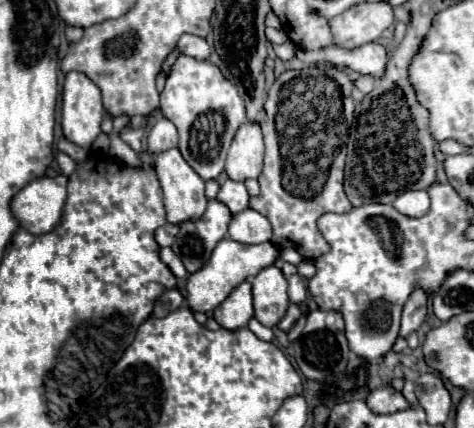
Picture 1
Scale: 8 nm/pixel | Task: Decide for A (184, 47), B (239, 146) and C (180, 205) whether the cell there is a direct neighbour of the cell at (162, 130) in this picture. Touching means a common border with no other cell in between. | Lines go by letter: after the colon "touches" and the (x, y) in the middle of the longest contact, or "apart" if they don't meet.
A: apart
B: apart
C: touches (166, 149)

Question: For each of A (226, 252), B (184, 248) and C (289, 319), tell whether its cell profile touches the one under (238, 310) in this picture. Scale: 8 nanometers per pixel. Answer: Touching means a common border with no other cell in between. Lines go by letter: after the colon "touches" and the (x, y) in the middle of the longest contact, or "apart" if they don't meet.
A: touches (230, 292)
B: apart
C: apart

